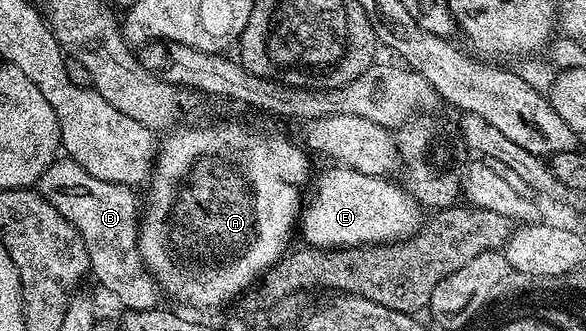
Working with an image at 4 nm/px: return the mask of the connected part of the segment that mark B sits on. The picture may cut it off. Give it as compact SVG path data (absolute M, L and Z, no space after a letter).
M59 157L44 169L37 190L81 233L91 262L90 274L113 298L120 299L127 311L153 311L160 306L161 288L141 257L141 210L132 188L101 181L71 159Z

